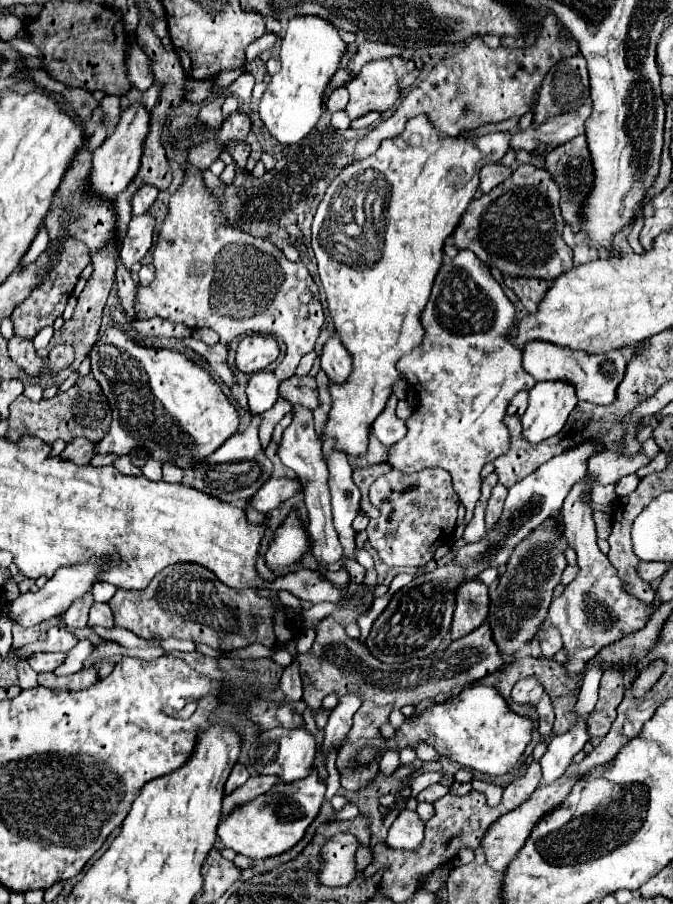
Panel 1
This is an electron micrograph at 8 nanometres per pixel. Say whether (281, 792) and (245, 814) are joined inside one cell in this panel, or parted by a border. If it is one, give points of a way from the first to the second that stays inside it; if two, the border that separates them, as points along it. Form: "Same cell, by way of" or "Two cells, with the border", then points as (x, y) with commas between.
Same cell, by way of (265, 813)

